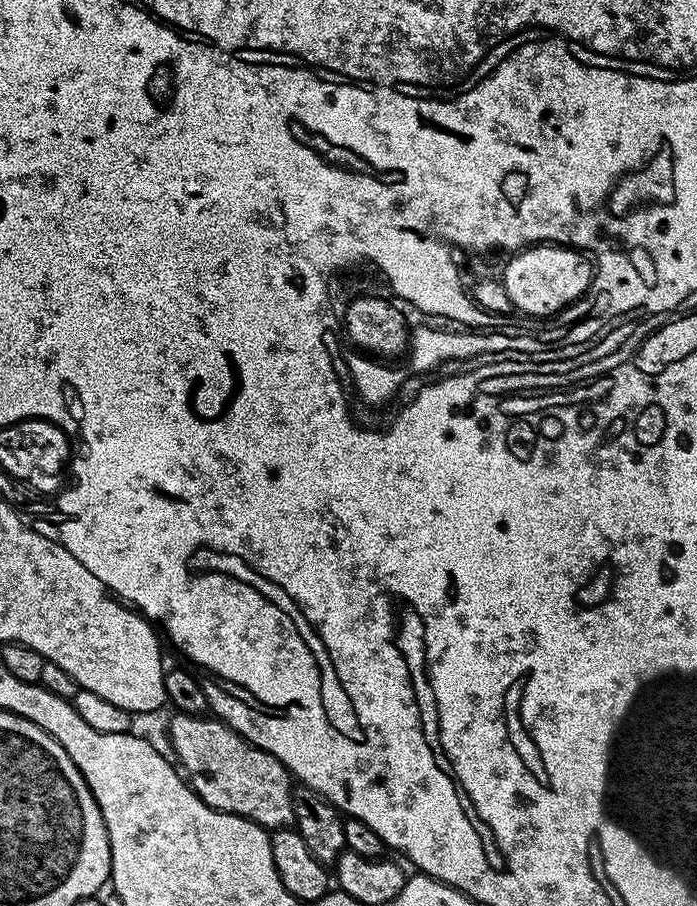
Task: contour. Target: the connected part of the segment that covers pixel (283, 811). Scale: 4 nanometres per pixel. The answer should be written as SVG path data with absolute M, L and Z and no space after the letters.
M208 714L173 717L168 724L168 740L187 783L202 802L219 812L253 820L265 830L287 828L295 821L294 780L281 760L251 744L245 736L239 736L219 718Z

